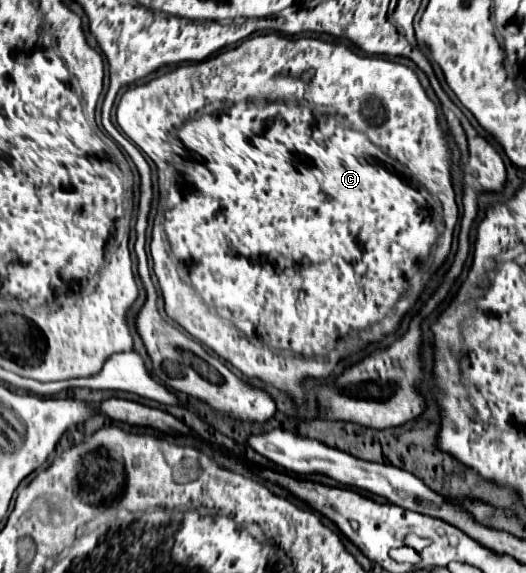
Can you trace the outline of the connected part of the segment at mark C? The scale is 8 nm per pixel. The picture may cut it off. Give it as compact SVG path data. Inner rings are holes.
M269 33L269 35L261 35L261 37L251 37L251 39L247 39L247 41L243 41L239 47L235 47L235 49L227 49L227 51L221 51L221 53L217 53L215 57L209 57L209 59L205 59L205 61L201 61L201 63L191 63L191 65L181 65L181 67L177 67L177 69L173 69L171 73L165 73L165 75L161 75L161 77L157 77L157 79L153 79L153 81L149 81L149 83L145 83L145 85L133 85L133 87L129 87L125 93L123 93L123 97L119 99L119 105L117 105L117 123L119 123L119 127L125 131L125 135L141 149L141 151L145 151L153 161L155 161L155 165L157 165L158 175L165 174L167 166L162 165L161 163L157 164L157 161L167 161L167 165L173 165L175 169L177 169L177 185L175 185L175 189L169 190L162 190L160 189L160 179L159 179L159 208L157 216L164 214L165 221L163 221L163 229L165 229L165 235L167 235L167 239L163 237L163 239L153 239L153 243L151 243L151 257L153 257L153 273L155 273L155 277L157 277L157 283L159 283L159 291L161 291L161 295L163 295L163 299L165 299L165 313L171 317L171 319L175 319L193 339L197 339L197 341L201 341L207 349L211 349L213 353L217 353L221 359L225 359L225 361L229 361L233 367L237 367L245 377L259 377L259 379L263 379L263 381L267 381L267 383L271 383L271 385L275 385L277 389L283 389L283 391L289 391L293 397L295 397L295 403L303 403L305 399L303 399L303 391L299 389L299 385L301 385L301 381L305 379L305 377L325 377L325 375L329 375L331 371L333 371L333 367L337 365L337 361L339 359L343 359L343 357L347 357L349 353L353 353L353 351L357 351L357 349L361 349L363 345L370 344L372 342L379 342L381 341L386 335L395 332L397 327L399 327L402 318L404 315L411 309L411 307L415 304L415 302L420 298L421 293L423 291L424 286L429 281L432 273L432 267L435 266L435 269L439 267L439 263L446 259L452 244L453 239L453 232L454 228L458 222L458 207L455 201L455 193L453 193L453 187L451 187L451 177L449 177L449 145L447 145L447 139L445 139L445 133L443 133L443 129L439 127L439 109L437 109L437 105L425 95L425 91L423 91L423 87L421 87L421 83L419 83L419 79L417 79L417 75L409 69L409 67L405 67L405 65L401 65L401 63L393 63L393 61L387 61L387 59L381 59L381 57L361 57L361 55L357 55L357 53L353 53L347 45L343 45L343 43L329 43L329 41L321 41L321 39L297 39L297 41L293 41L293 39L287 39L287 37L281 37L281 35L277 35L277 33ZM277 75L281 75L281 77L285 77L285 81L293 81L293 85L297 85L297 97L289 97L289 100L296 100L296 101L281 101L281 99L277 99L277 101L267 101L273 103L255 103L255 101L251 101L251 89L253 87L263 87L265 89L265 81L267 79L271 79L271 77L277 77ZM315 89L341 89L341 91L331 91L329 95L331 97L323 97L323 91L319 93L319 91L315 91ZM325 111L329 111L329 113L333 113L333 115L341 115L341 117L325 117ZM387 153L389 153L389 157L394 159L399 165L395 165L395 163L389 163L389 157L387 157ZM429 193L433 193L439 201L441 201L441 213L443 213L443 229L439 231L435 225L433 225L433 205L427 205L427 203L423 203L425 199L427 201L431 201L429 199ZM173 257L177 257L177 263L183 263L183 265L187 265L186 273L189 274L189 279L191 280L191 285L195 287L195 291L203 297L203 301L207 303L207 305L215 305L215 307L223 307L223 305L227 305L229 309L231 309L231 313L239 313L241 317L247 317L249 321L251 321L251 325L255 327L255 333L251 335L251 337L247 337L243 331L239 331L231 321L227 321L227 319L223 319L219 313L215 313L215 311L211 311L203 301L201 301L201 297L197 297L197 293L193 293L193 287L187 283L187 281L183 281L181 279L181 275L179 275L179 267L177 267L177 263L175 263L175 259Z

